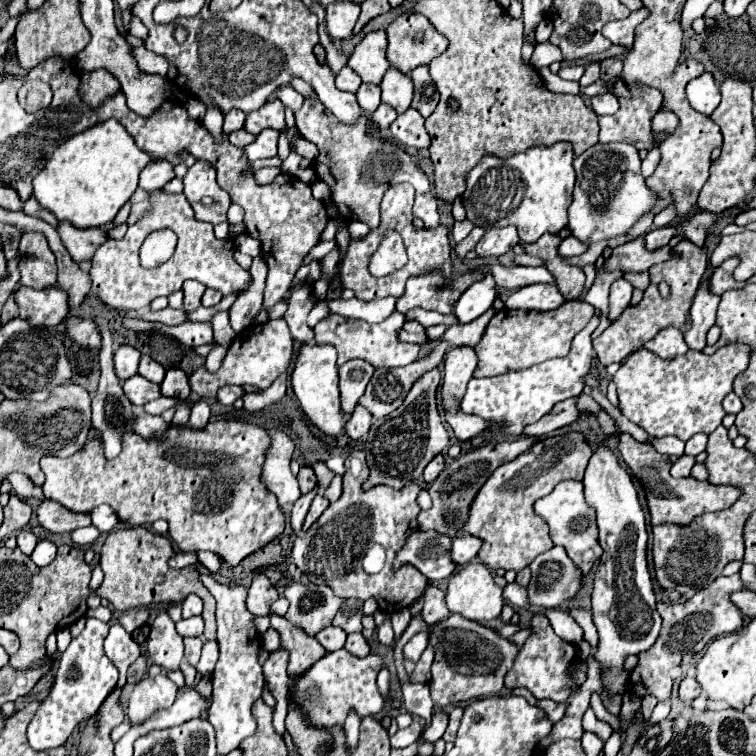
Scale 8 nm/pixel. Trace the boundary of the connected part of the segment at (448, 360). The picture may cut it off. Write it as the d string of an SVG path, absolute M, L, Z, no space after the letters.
M470 346L452 348L444 356L442 398L456 400L456 406L460 406L460 400L464 398L464 388L468 386L468 380L472 380L476 364L478 364L478 356L474 348Z

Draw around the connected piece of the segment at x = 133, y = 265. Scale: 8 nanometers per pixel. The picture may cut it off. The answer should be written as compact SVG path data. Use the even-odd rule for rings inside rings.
M162 190L150 192L150 200L154 204L152 214L144 214L134 226L128 228L126 236L122 240L110 240L104 242L94 258L92 258L92 288L96 288L96 294L102 302L116 310L138 310L148 306L158 296L170 296L172 292L178 292L184 284L184 280L192 278L202 282L206 288L218 290L222 296L228 294L240 294L244 288L248 288L248 280L252 280L252 274L244 268L240 268L232 258L232 240L218 240L214 236L214 226L210 222L196 220L192 206L188 204L184 194L166 194ZM160 228L170 228L178 236L178 246L174 256L156 268L142 268L138 260L138 250L142 246L142 240Z

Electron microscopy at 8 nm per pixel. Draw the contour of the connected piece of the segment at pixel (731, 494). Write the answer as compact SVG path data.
M630 434L620 436L618 450L620 450L624 462L630 466L630 470L634 472L634 476L642 482L642 486L646 490L652 526L660 526L660 524L676 524L680 528L688 526L696 516L706 514L706 512L724 510L730 504L734 504L736 498L740 496L740 492L732 486L714 486L708 480L700 482L692 476L674 480L670 476L670 466L678 460L678 456L660 456L652 444L638 442Z

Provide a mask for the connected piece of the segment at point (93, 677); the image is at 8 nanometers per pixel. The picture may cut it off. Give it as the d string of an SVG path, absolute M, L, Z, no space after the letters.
M86 618L86 628L82 630L82 634L74 638L70 646L62 652L58 672L54 676L54 686L28 726L28 742L34 750L62 746L76 728L76 724L93 716L116 688L118 668L106 658L103 646L109 629L108 623L96 618Z

